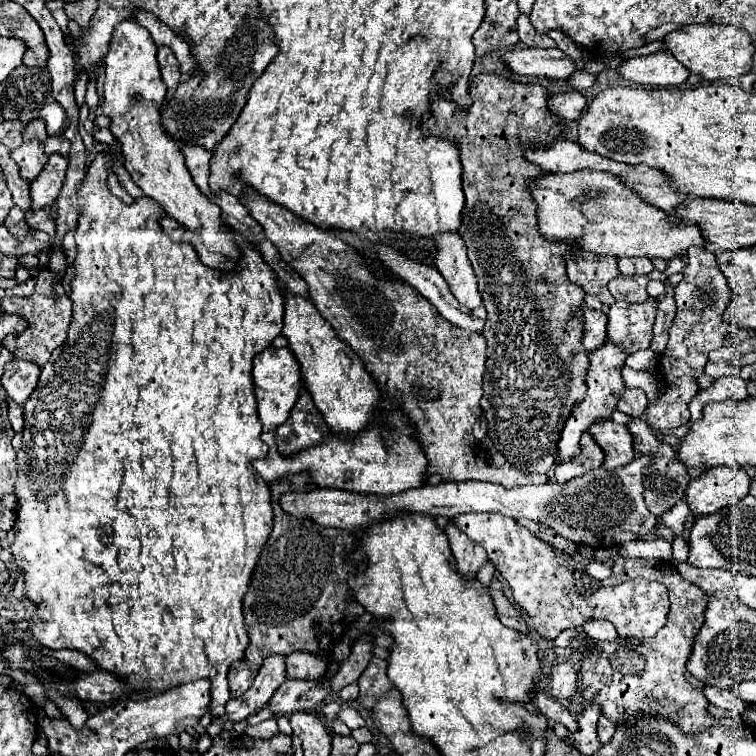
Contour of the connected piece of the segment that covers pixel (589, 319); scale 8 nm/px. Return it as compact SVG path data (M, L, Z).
M584 306L584 336L582 344L586 352L594 352L606 344L606 314L602 310L592 310Z

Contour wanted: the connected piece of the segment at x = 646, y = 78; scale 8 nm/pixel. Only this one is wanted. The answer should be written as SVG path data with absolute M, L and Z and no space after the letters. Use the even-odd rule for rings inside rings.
M654 52L650 56L630 58L618 66L624 80L642 86L678 86L686 82L690 72L670 52Z

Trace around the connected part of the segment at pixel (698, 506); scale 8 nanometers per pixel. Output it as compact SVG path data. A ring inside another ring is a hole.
M716 466L702 478L690 480L686 488L688 506L694 514L712 514L724 506L738 504L750 490L750 476L744 468Z

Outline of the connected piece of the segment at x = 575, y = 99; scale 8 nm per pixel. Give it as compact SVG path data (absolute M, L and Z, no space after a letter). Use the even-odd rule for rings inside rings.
M562 92L550 98L550 110L560 114L564 120L576 120L586 108L586 98L580 92Z

